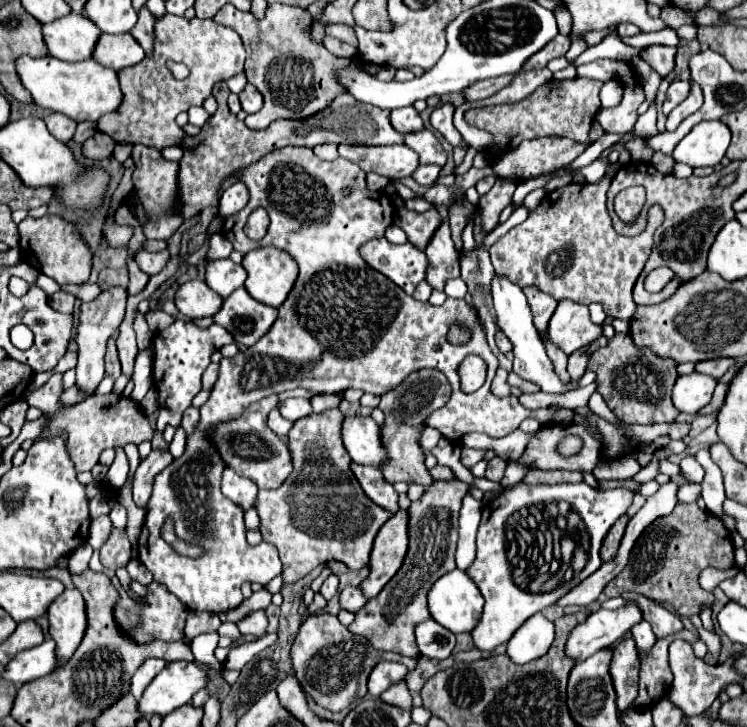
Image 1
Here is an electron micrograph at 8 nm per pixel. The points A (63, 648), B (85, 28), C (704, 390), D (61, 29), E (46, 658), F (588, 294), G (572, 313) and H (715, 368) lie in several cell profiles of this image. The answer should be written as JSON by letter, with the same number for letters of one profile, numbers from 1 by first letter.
{"A":1,"B":2,"C":3,"D":2,"E":4,"F":5,"G":6,"H":7}

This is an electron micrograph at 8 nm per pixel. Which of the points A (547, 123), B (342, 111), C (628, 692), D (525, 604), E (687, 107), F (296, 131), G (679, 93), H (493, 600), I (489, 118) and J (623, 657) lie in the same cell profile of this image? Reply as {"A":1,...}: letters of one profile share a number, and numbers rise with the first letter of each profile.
{"A":1,"B":2,"C":3,"D":4,"E":5,"F":2,"G":6,"H":4,"I":1,"J":3}

